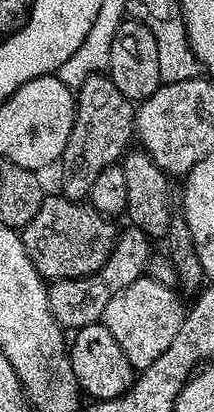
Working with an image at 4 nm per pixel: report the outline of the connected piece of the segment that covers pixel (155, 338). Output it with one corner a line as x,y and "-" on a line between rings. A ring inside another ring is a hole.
145,276
128,284
124,292
116,292
116,296
108,300
108,308
104,308
102,313
102,322
108,332
116,336
116,344
124,348
124,356
128,356
135,371
141,372
148,368
148,364
157,360
168,348
168,344
172,344
176,332
180,332
184,317
184,305
182,306
181,300
183,301
171,287

